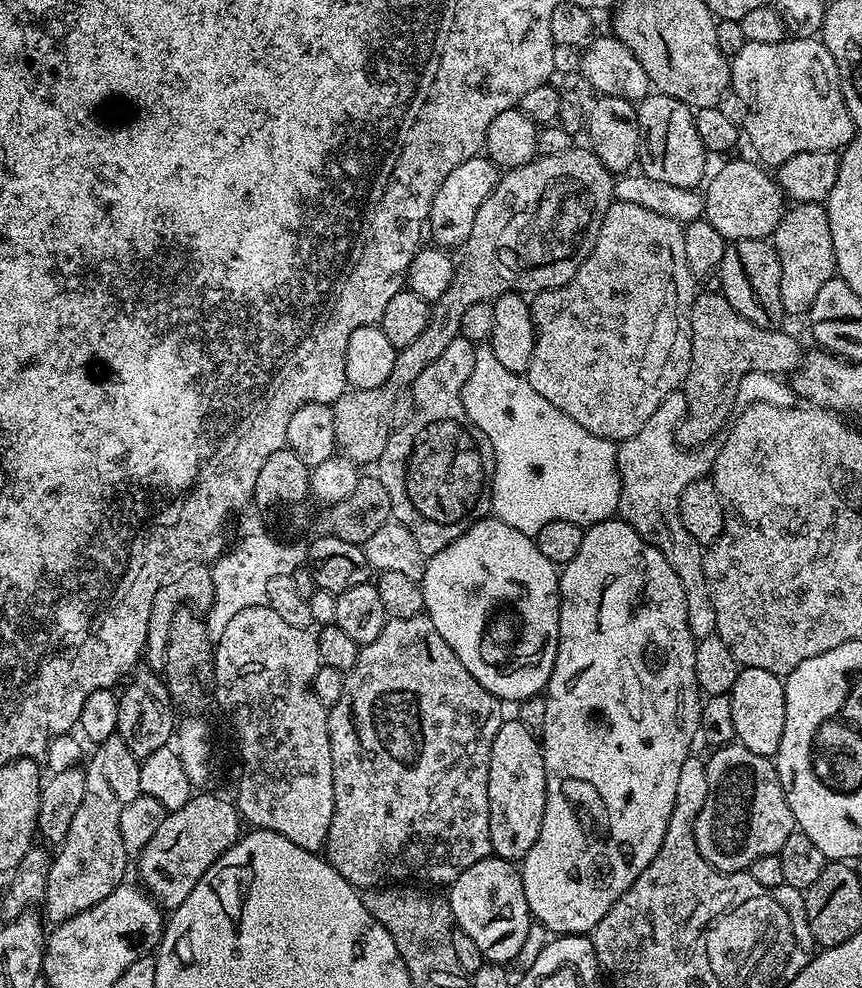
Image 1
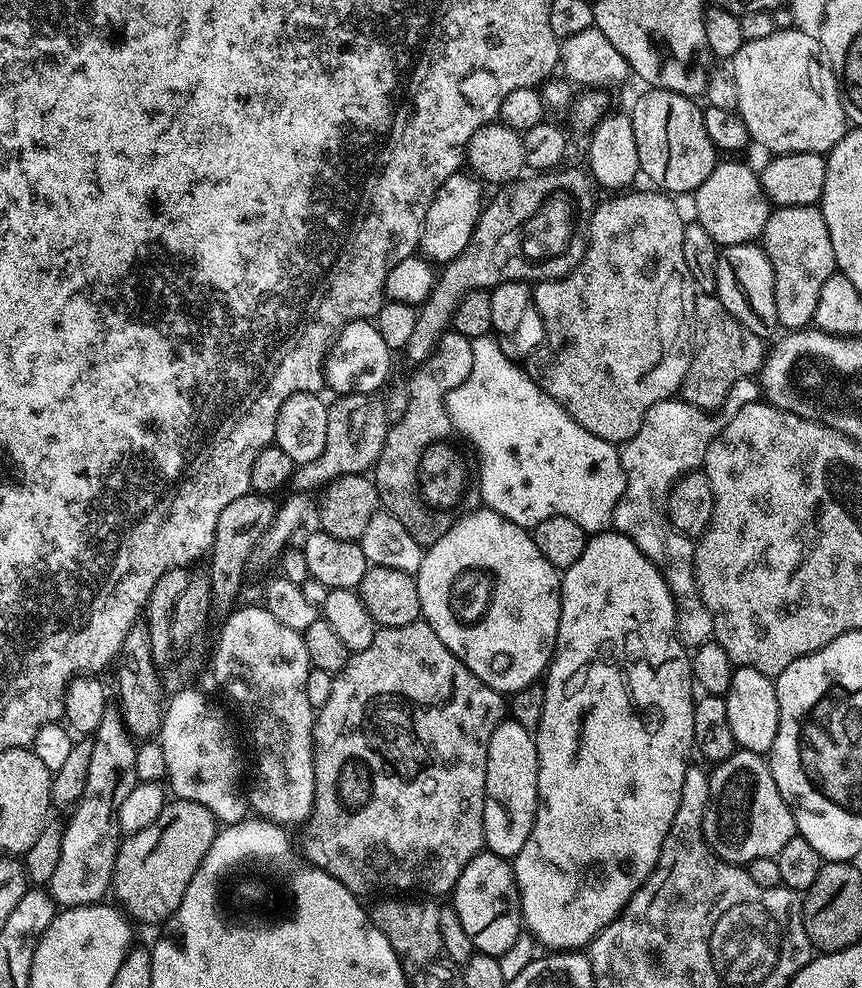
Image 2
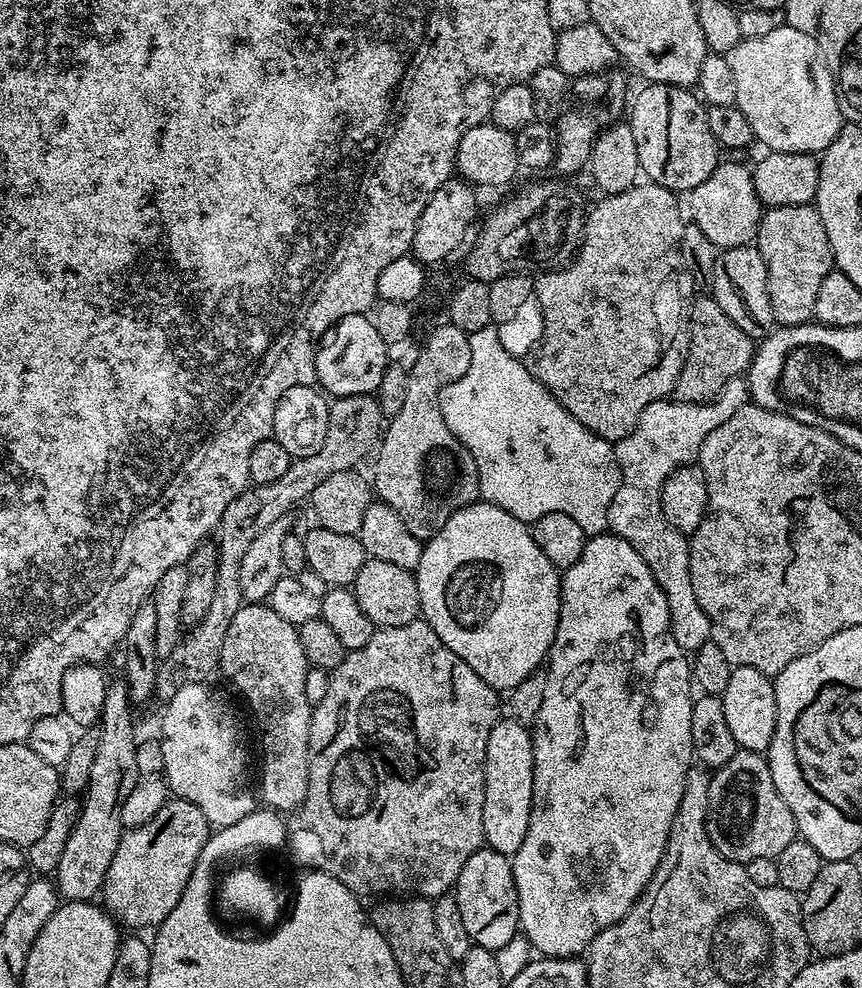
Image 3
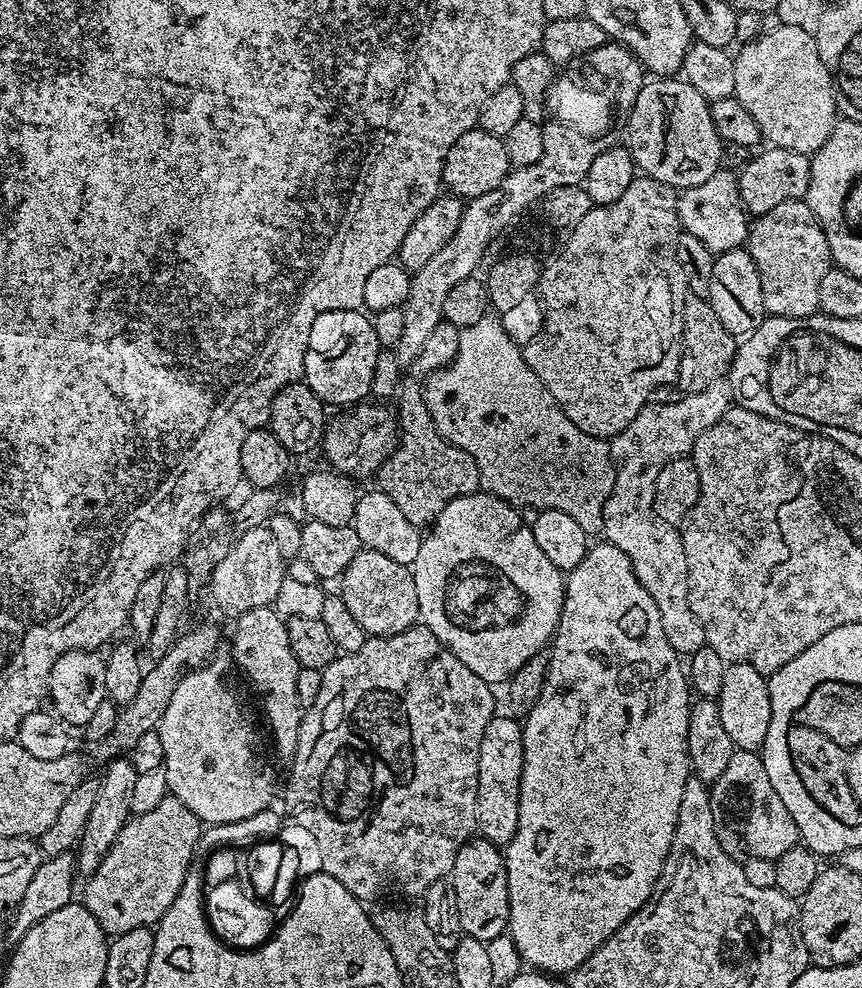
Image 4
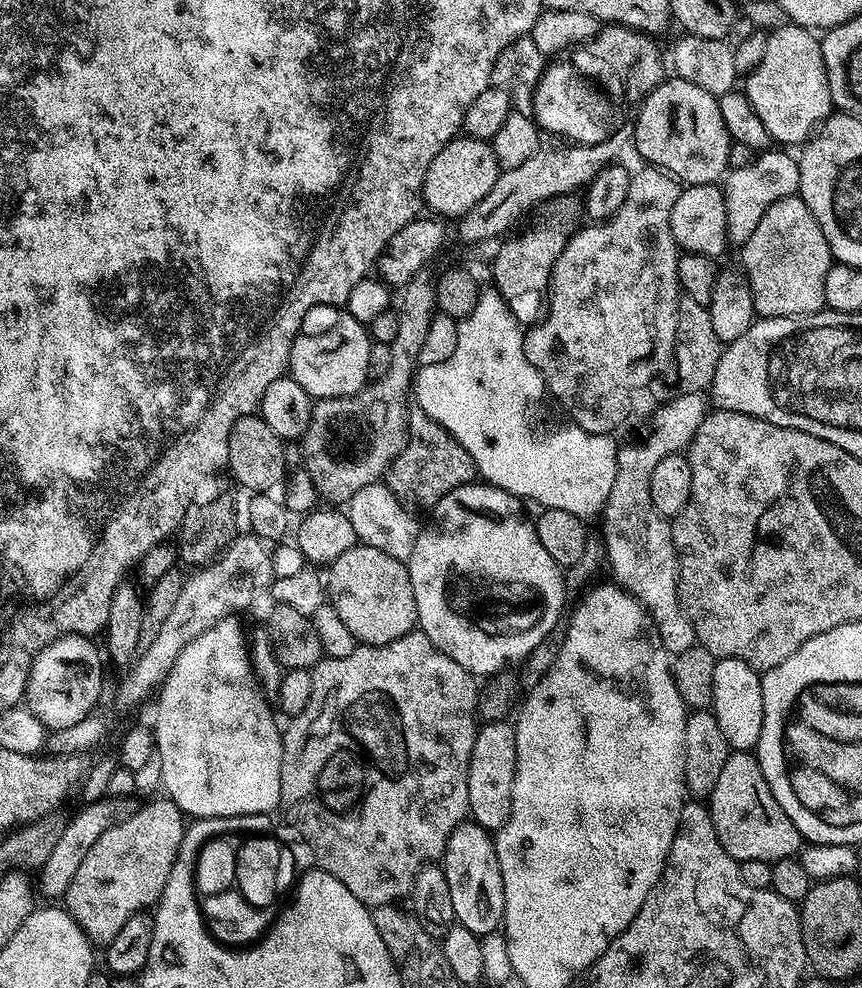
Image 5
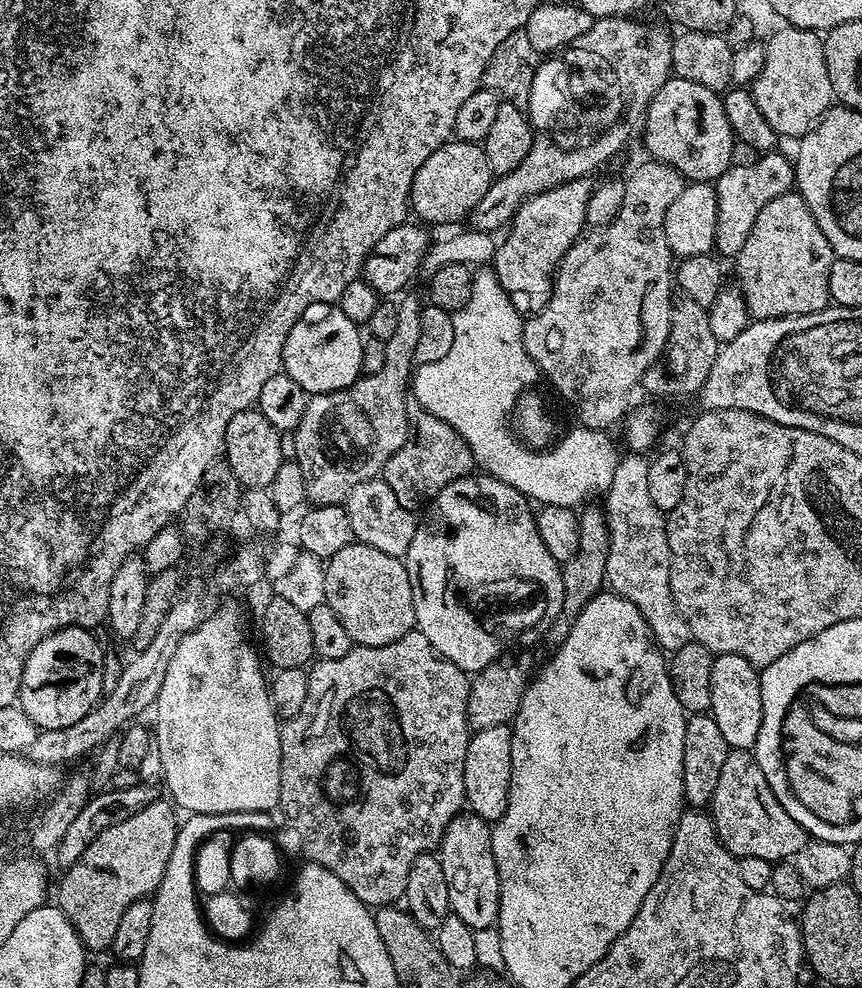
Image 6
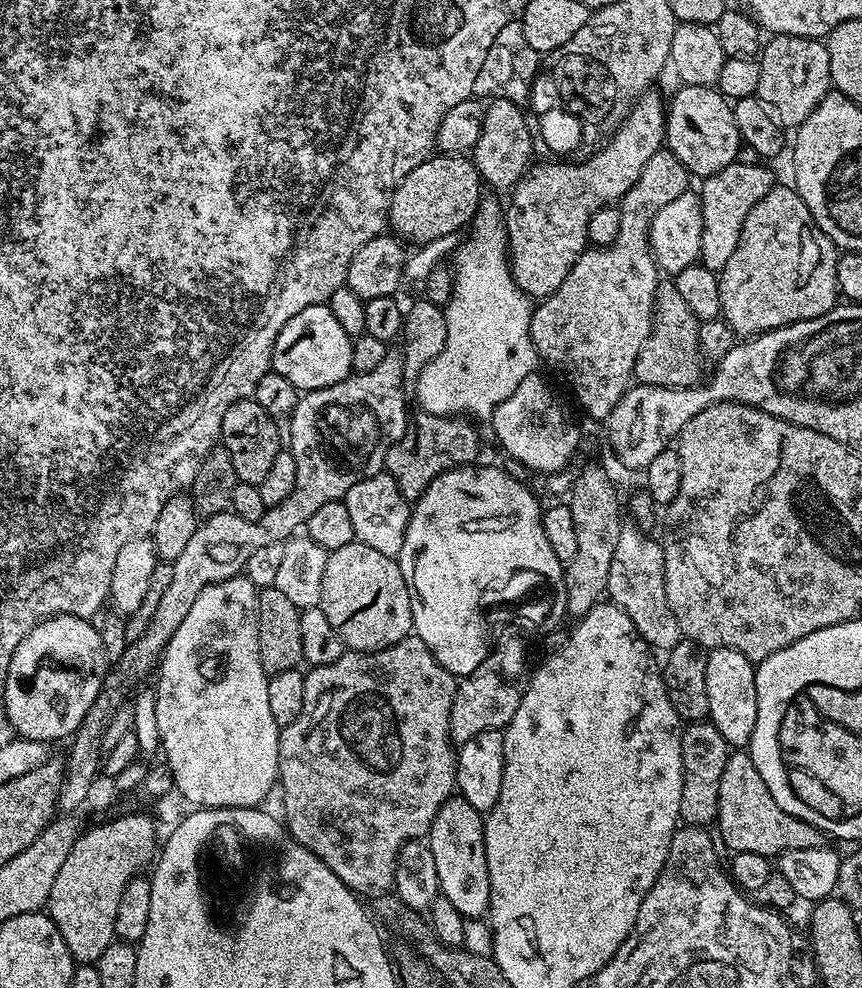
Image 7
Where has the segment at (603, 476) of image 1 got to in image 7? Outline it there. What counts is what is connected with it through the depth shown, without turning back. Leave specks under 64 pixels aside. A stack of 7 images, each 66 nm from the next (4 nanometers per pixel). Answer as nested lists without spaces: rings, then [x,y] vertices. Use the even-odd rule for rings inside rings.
[[[485,199],[477,209],[476,217],[472,219],[468,234],[468,238],[466,236],[454,253],[454,290],[450,302],[444,308],[446,346],[442,354],[438,354],[438,358],[419,369],[416,400],[429,416],[459,416],[487,421],[495,408],[514,394],[518,384],[537,371],[538,357],[530,334],[534,304],[512,277],[508,265],[508,238],[504,230],[502,208],[494,201]]]

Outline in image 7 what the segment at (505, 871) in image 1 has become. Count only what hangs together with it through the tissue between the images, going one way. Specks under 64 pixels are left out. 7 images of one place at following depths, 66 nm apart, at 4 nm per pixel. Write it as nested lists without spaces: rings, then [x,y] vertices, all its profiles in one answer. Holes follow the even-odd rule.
[[[453,794],[428,828],[426,843],[434,856],[440,891],[465,918],[480,918],[488,911],[490,870],[486,870],[484,816],[458,794]]]

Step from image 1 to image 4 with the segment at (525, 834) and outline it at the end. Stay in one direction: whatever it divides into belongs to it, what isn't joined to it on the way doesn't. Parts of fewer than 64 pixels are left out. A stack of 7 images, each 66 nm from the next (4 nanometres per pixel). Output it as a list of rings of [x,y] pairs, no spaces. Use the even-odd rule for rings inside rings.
[[[497,714],[486,726],[486,734],[482,734],[482,746],[478,749],[478,814],[476,822],[478,832],[483,839],[489,840],[491,844],[497,846],[507,846],[514,838],[514,834],[518,830],[519,802],[520,802],[520,787],[522,786],[522,768],[524,766],[524,729],[519,719],[513,718],[508,714]]]

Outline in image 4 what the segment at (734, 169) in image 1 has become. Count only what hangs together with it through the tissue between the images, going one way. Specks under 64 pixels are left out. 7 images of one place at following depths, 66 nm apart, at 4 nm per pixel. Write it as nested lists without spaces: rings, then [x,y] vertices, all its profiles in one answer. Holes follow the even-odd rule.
[[[735,171],[715,172],[706,178],[706,182],[683,189],[676,201],[676,213],[681,229],[694,234],[694,238],[698,238],[698,242],[702,242],[702,246],[714,254],[745,247],[750,217],[740,200],[740,181]]]

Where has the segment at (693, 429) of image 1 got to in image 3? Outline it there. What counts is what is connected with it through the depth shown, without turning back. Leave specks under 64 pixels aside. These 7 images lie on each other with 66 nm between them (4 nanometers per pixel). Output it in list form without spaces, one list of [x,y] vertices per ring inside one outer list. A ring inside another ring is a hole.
[[[700,294],[692,301],[692,337],[688,343],[688,357],[684,363],[684,369],[674,389],[679,399],[691,404],[708,404],[720,395],[720,391],[726,386],[726,382],[743,377],[752,365],[752,355],[756,353],[756,344],[753,337],[747,336],[742,329],[734,326],[730,318],[726,318],[726,310],[718,306],[718,302],[710,294]]]

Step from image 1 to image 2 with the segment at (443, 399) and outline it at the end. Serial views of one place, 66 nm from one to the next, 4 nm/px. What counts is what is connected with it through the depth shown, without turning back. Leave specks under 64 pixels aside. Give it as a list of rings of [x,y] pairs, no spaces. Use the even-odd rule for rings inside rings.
[[[454,330],[444,333],[438,346],[421,364],[415,365],[412,377],[406,380],[408,385],[408,401],[406,414],[402,414],[402,422],[391,425],[386,440],[392,440],[392,476],[414,476],[414,460],[422,460],[422,454],[430,445],[443,441],[447,432],[453,431],[452,419],[448,413],[446,398],[450,390],[462,386],[466,378],[470,378],[470,370],[474,366],[474,350],[472,341]],[[422,448],[422,454],[418,454]],[[408,468],[408,470],[406,470]],[[406,470],[406,474],[404,474]]]

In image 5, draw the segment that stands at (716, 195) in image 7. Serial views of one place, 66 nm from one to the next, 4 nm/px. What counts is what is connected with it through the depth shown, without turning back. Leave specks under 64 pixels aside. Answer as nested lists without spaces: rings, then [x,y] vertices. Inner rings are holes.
[[[765,150],[755,157],[748,166],[742,169],[734,169],[727,173],[726,179],[723,181],[724,201],[726,202],[726,216],[728,218],[728,235],[731,243],[736,246],[743,246],[746,238],[750,238],[750,234],[754,234],[754,229],[758,227],[758,222],[762,222],[762,214],[766,214],[766,210],[770,210],[770,206],[774,206],[774,202],[778,202],[782,198],[790,198],[797,195],[800,190],[800,162],[795,155],[791,156],[791,151],[776,150],[780,152],[772,152],[773,150]]]

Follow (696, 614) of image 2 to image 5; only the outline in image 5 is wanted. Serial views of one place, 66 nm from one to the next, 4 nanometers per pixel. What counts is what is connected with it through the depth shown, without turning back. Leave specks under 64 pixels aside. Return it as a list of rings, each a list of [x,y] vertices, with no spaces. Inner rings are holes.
[[[680,392],[673,400],[668,400],[652,416],[648,424],[648,433],[637,444],[621,443],[616,449],[616,473],[614,486],[610,486],[610,498],[606,498],[602,521],[604,520],[604,544],[606,564],[612,567],[615,581],[627,589],[632,596],[643,602],[653,622],[658,626],[660,636],[668,647],[669,653],[679,654],[697,647],[696,631],[690,622],[688,613],[680,603],[680,563],[674,546],[671,523],[654,510],[654,502],[650,502],[650,474],[654,474],[654,466],[662,462],[671,452],[683,453],[691,444],[694,434],[698,434],[698,426],[708,416],[710,400],[704,392]]]

